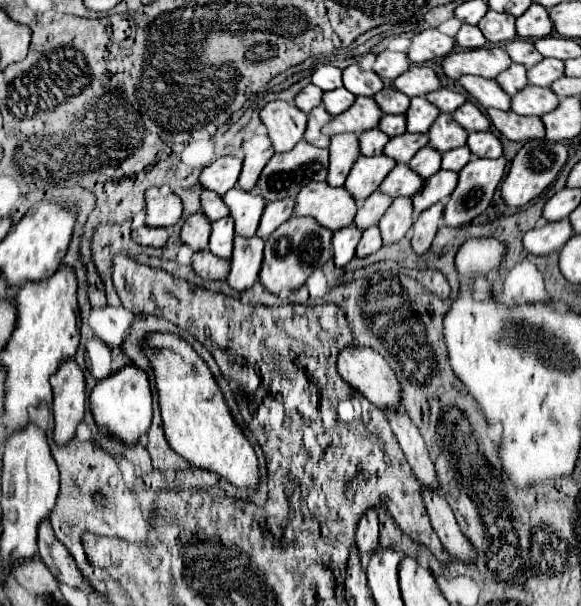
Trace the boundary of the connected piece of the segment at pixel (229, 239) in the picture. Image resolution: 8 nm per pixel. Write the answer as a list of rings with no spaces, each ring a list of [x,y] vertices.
[[[226,216],[226,218],[212,222],[210,252],[228,260],[232,244],[234,244],[234,220],[230,220],[230,216]]]

